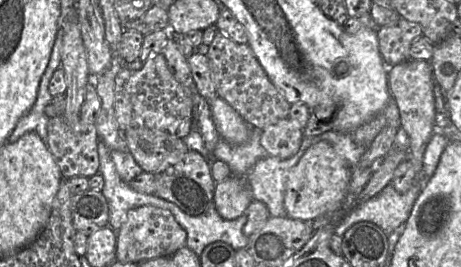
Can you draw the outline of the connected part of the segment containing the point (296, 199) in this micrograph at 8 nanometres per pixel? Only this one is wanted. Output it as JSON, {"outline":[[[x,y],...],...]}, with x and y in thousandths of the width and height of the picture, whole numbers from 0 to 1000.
{"outline":[[[714,532],[675,543],[625,652],[616,742],[620,805],[642,824],[679,828],[707,798],[731,794],[753,734],[759,678],[755,607]]]}

